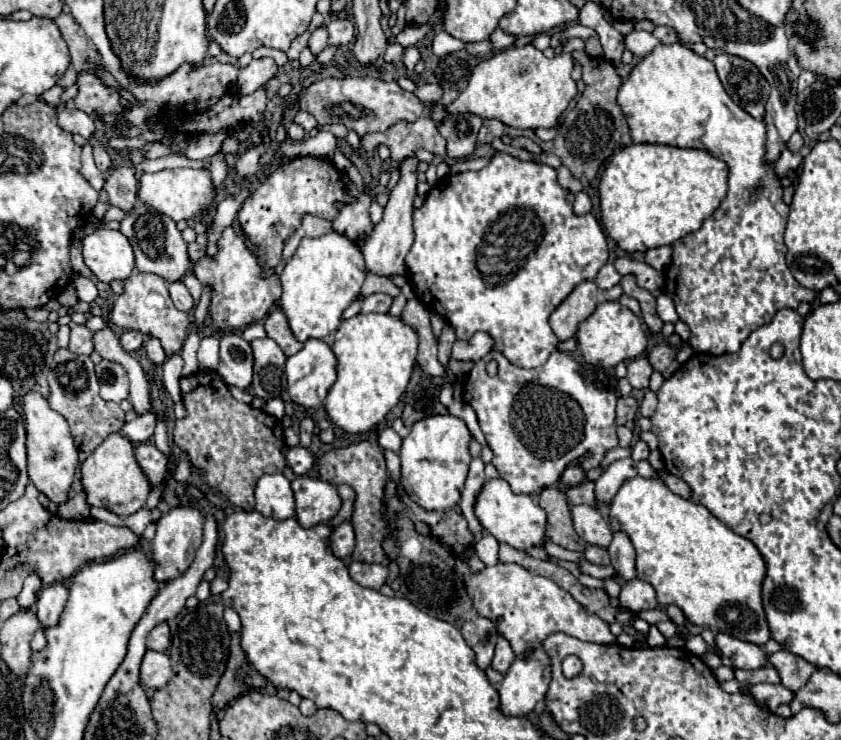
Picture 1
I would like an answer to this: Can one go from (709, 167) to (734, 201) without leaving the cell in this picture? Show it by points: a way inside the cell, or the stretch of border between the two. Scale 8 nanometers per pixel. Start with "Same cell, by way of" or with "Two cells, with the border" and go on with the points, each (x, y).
Two cells, with the border (676, 146), (679, 148), (706, 150), (711, 156), (723, 160), (728, 166), (727, 195), (717, 210), (713, 212), (713, 215), (703, 222), (703, 225)

